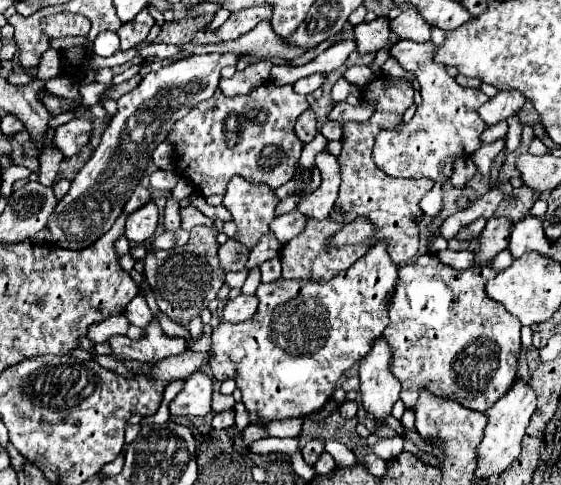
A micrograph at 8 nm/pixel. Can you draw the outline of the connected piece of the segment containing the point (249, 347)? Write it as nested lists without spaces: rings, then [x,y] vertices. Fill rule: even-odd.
[[[373,245],[373,249],[367,251],[359,261],[355,261],[355,265],[351,265],[349,269],[345,269],[343,273],[335,275],[335,277],[329,279],[329,281],[313,281],[313,279],[309,279],[309,281],[293,281],[293,279],[283,279],[283,277],[279,277],[279,279],[273,281],[273,283],[261,283],[259,289],[257,289],[257,293],[255,293],[257,299],[259,299],[259,309],[257,309],[257,313],[255,313],[251,319],[247,319],[247,321],[243,321],[243,323],[235,323],[235,325],[233,325],[233,323],[219,323],[219,327],[213,329],[213,333],[211,333],[211,361],[209,361],[211,371],[213,371],[213,377],[215,377],[217,381],[233,379],[233,381],[237,383],[237,387],[239,387],[241,393],[243,393],[243,403],[245,403],[245,407],[247,407],[247,411],[249,411],[249,415],[251,415],[253,421],[255,421],[257,417],[261,417],[263,421],[275,421],[275,419],[281,421],[281,419],[291,419],[291,417],[303,419],[303,417],[307,417],[309,413],[317,411],[317,409],[331,397],[331,391],[333,391],[333,387],[337,385],[339,377],[341,377],[355,361],[363,359],[363,357],[369,353],[373,341],[383,335],[383,329],[389,325],[387,309],[389,309],[389,301],[391,301],[391,297],[393,297],[391,293],[395,293],[395,287],[397,287],[397,267],[395,267],[395,263],[391,261],[391,257],[387,257],[387,249],[383,249],[383,245]],[[285,331],[291,331],[291,345],[283,345],[283,333],[285,333]]]

